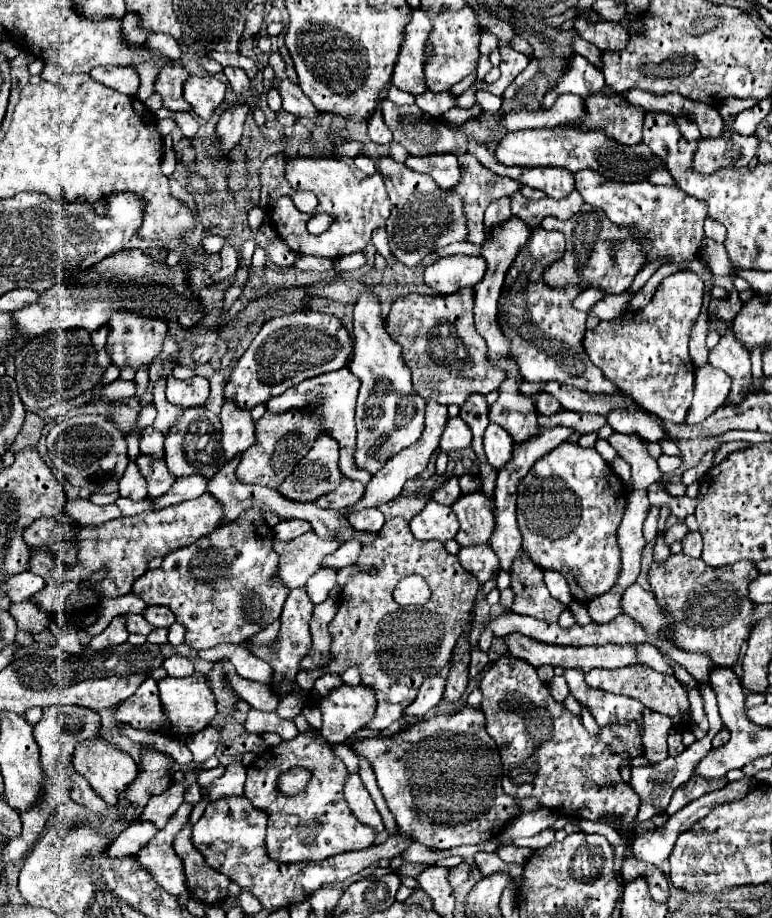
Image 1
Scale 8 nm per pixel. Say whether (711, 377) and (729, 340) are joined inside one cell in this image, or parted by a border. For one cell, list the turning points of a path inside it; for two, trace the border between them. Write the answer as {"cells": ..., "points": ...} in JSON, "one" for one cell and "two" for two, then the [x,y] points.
{"cells":"two","points":[[709,363],[711,364],[711,366],[720,368],[721,370],[727,372],[727,374],[731,375],[732,388],[727,402]]}

